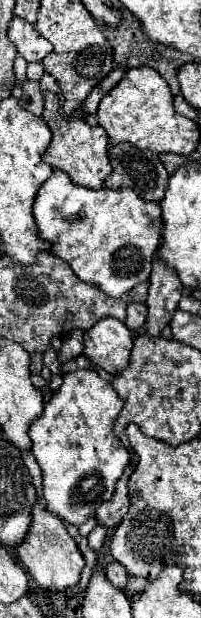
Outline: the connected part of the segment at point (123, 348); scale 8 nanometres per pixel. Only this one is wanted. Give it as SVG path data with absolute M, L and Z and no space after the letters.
M106 317L84 333L82 355L88 357L94 367L116 375L128 367L132 341L132 333L122 321Z

